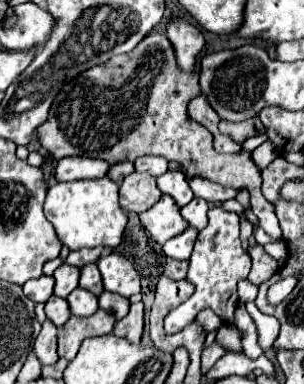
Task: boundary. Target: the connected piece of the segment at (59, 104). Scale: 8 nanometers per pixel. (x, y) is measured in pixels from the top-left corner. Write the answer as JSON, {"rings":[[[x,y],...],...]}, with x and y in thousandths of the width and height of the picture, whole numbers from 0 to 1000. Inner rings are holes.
{"rings":[[[497,83],[470,99],[438,135],[372,146],[359,161],[306,172],[266,188],[240,214],[220,214],[214,229],[174,260],[161,286],[161,307],[122,333],[122,359],[135,380],[168,396],[188,417],[214,406],[286,406],[286,411],[332,411],[359,427],[391,422],[444,422],[457,406],[536,406],[549,422],[595,427],[595,443],[615,464],[681,464],[747,490],[806,490],[826,505],[826,542],[832,557],[852,568],[859,594],[891,620],[924,620],[924,594],[911,578],[911,557],[898,531],[859,505],[859,453],[826,417],[819,396],[793,401],[720,401],[701,391],[701,354],[674,328],[635,318],[622,307],[615,276],[635,255],[661,245],[655,234],[655,193],[648,188],[595,188],[576,161],[569,120],[543,89]]]}

